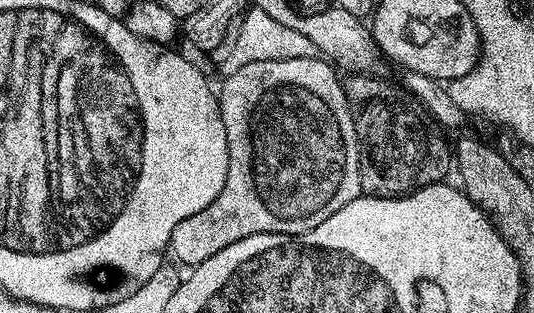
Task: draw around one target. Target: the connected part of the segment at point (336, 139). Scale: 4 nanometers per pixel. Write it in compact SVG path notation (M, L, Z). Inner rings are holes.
M312 56L311 58L283 58L283 62L251 62L247 66L239 66L239 70L235 70L235 74L224 77L225 85L222 86L221 92L219 88L219 103L223 118L223 130L227 130L227 154L229 155L227 182L223 182L223 190L219 190L219 198L215 198L215 202L211 202L211 206L199 210L199 214L191 214L191 218L183 218L183 222L179 222L179 226L175 226L169 239L169 252L178 260L178 262L176 261L178 265L196 266L207 262L207 258L211 258L211 254L231 246L231 242L251 238L251 234L285 232L289 236L299 236L302 232L319 226L319 222L331 218L331 214L335 214L335 210L347 206L347 202L356 200L358 196L362 195L357 135L351 118L351 110L347 106L344 83L342 77L340 75L337 77L337 75L339 75L338 69L330 61Z

